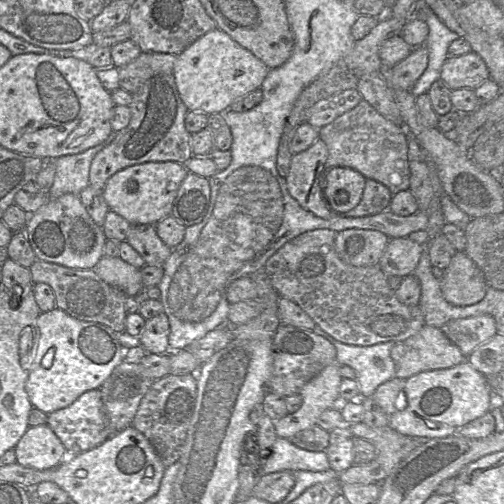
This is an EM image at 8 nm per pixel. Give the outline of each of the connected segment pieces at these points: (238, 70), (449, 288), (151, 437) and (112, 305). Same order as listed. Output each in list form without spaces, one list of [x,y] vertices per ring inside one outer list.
[[[215,27],[176,56],[173,76],[179,96],[188,111],[208,116],[227,111],[235,101],[261,89],[269,70],[253,53]]]
[[[456,252],[440,280],[445,300],[454,306],[470,306],[480,302],[486,295],[488,285],[482,271],[465,252]]]
[[[169,374],[155,380],[142,398],[131,426],[150,441],[165,467],[178,461],[197,397],[196,374]]]
[[[36,259],[29,268],[34,284],[48,284],[54,291],[56,307],[71,317],[108,326],[115,332],[125,331],[128,296],[104,282],[93,269],[75,269]]]

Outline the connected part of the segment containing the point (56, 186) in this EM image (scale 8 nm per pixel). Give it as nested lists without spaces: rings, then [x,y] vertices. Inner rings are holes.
[[[112,132],[100,145],[79,154],[61,156],[55,159],[56,174],[49,190],[50,198],[58,198],[67,193],[79,195],[89,185],[92,160],[114,140],[115,136],[116,133]]]

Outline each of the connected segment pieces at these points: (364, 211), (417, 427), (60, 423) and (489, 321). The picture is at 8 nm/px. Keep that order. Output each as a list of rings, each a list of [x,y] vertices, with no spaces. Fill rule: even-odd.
[[[366,179],[362,199],[352,210],[345,213],[334,213],[342,218],[356,218],[379,214],[389,208],[393,194],[380,182]]]
[[[467,359],[450,368],[420,372],[404,381],[403,392],[407,406],[389,418],[389,426],[397,432],[426,438],[443,438],[458,431],[469,422],[490,412],[491,387],[485,376]]]
[[[100,389],[84,392],[68,407],[49,413],[47,425],[61,440],[67,455],[91,450],[114,435],[104,411]]]
[[[491,315],[452,320],[443,326],[441,331],[466,358],[498,333],[496,321]]]

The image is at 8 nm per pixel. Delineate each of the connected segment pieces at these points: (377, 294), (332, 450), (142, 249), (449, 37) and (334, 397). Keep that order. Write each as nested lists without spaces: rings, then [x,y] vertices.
[[[329,229],[302,233],[285,243],[267,260],[264,269],[279,296],[295,302],[324,332],[345,344],[371,346],[383,342],[403,342],[420,331],[426,324],[419,305],[401,303],[388,284],[388,276],[378,265],[357,267],[344,263],[335,251],[336,234]]]
[[[346,424],[332,429],[329,435],[329,445],[325,453],[328,456],[330,468],[340,474],[354,464],[354,435]]]
[[[150,224],[131,225],[125,241],[149,266],[163,266],[172,252],[157,235],[155,226]]]
[[[422,4],[419,5],[415,16],[425,20],[429,27],[424,44],[428,50],[428,65],[411,89],[415,97],[428,93],[431,85],[441,78],[442,65],[449,56],[449,45],[459,38],[459,35],[450,30],[429,7],[422,7]]]
[[[337,361],[325,367],[301,389],[301,407],[294,413],[288,413],[280,419],[273,420],[275,431],[279,438],[290,439],[298,432],[316,425],[317,419],[324,410],[342,406],[343,401],[346,400],[340,399],[339,395],[339,388],[343,379],[340,374],[340,367],[341,365]]]

